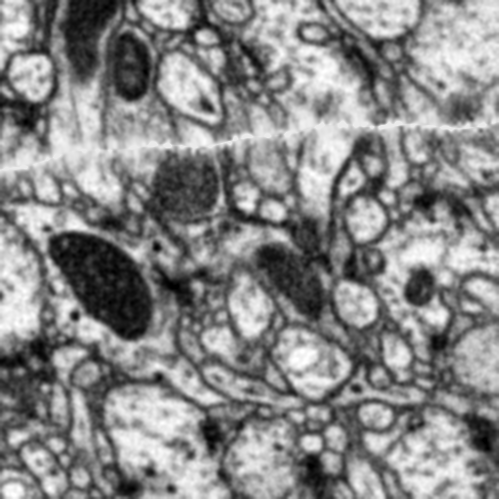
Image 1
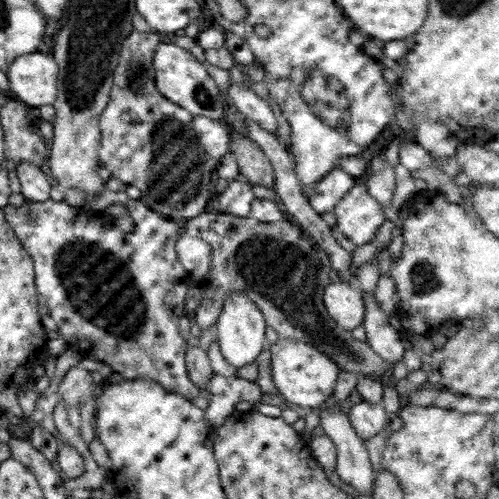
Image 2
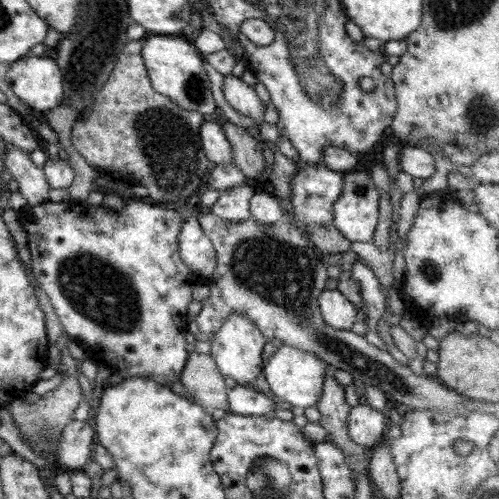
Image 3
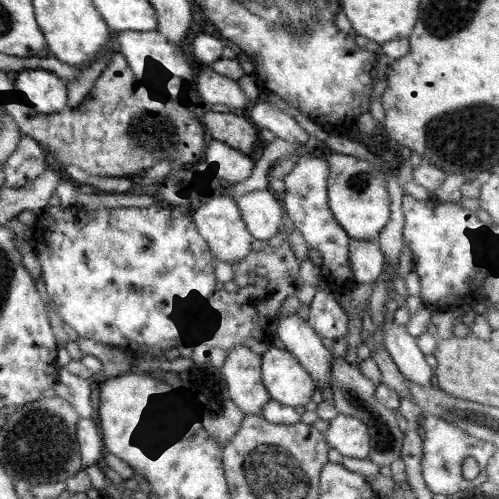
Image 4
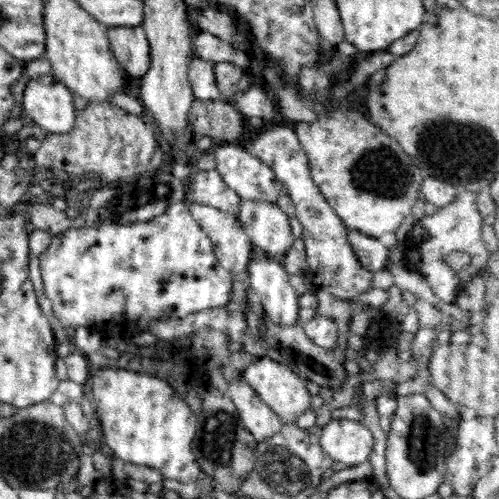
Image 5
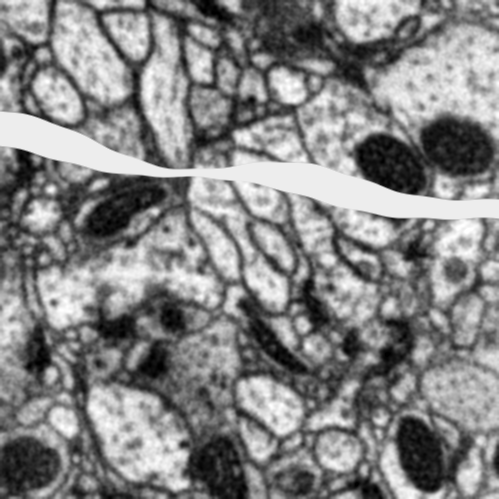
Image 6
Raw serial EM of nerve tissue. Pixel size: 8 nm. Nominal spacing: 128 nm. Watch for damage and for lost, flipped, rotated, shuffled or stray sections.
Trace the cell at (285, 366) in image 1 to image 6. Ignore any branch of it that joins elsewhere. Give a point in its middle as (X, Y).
(274, 404)

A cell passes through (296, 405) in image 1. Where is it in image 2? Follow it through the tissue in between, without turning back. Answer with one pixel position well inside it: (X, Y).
(225, 392)

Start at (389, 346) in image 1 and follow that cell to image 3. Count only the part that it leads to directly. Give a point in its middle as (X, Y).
(369, 288)

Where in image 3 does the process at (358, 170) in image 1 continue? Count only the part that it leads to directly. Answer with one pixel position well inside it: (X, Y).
(314, 190)

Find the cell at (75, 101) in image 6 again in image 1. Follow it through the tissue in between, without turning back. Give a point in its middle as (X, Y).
(31, 75)

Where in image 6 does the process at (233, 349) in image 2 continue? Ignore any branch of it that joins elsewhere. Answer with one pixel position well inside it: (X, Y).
(260, 448)

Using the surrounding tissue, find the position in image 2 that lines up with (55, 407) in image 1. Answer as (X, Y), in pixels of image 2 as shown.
(48, 408)

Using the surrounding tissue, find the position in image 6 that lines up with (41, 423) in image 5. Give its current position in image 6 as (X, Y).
(39, 435)

